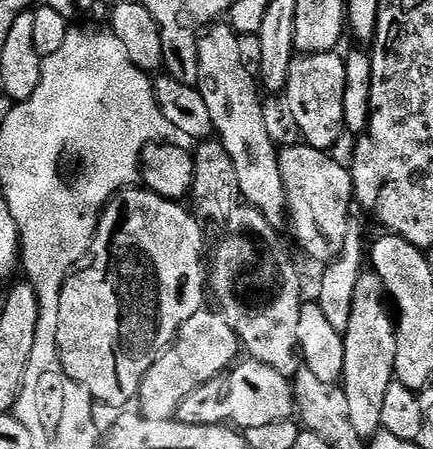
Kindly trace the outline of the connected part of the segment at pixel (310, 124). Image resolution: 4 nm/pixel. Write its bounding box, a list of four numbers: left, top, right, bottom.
[284,52,345,152]

